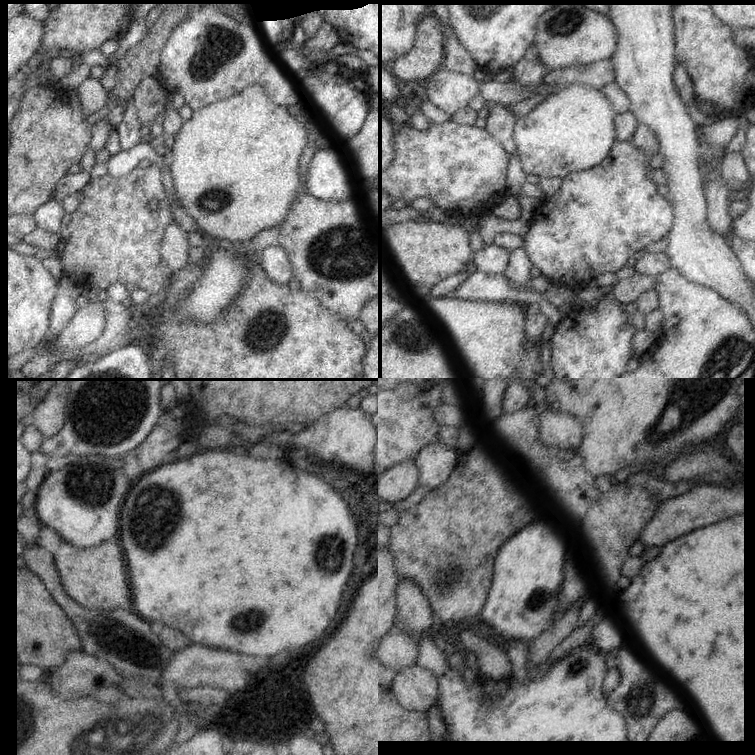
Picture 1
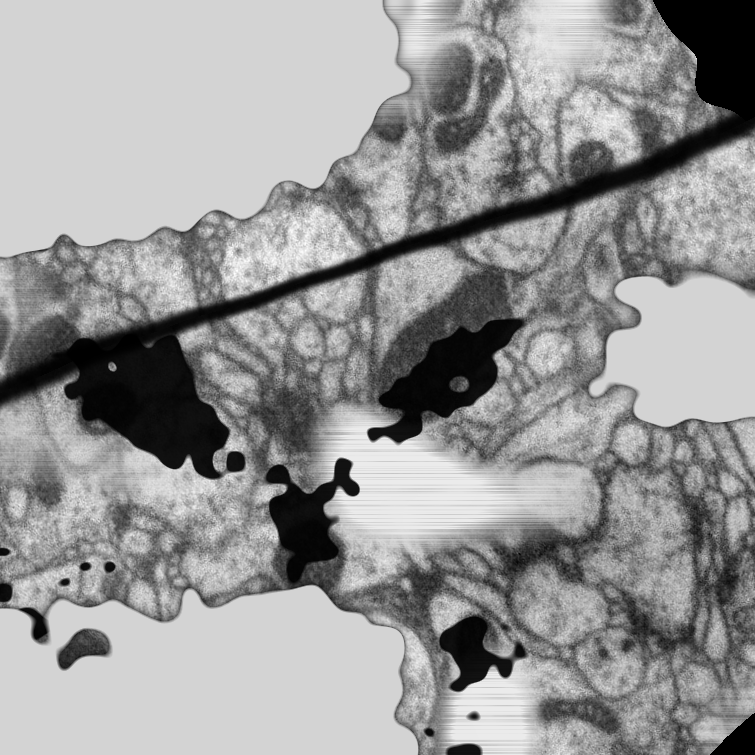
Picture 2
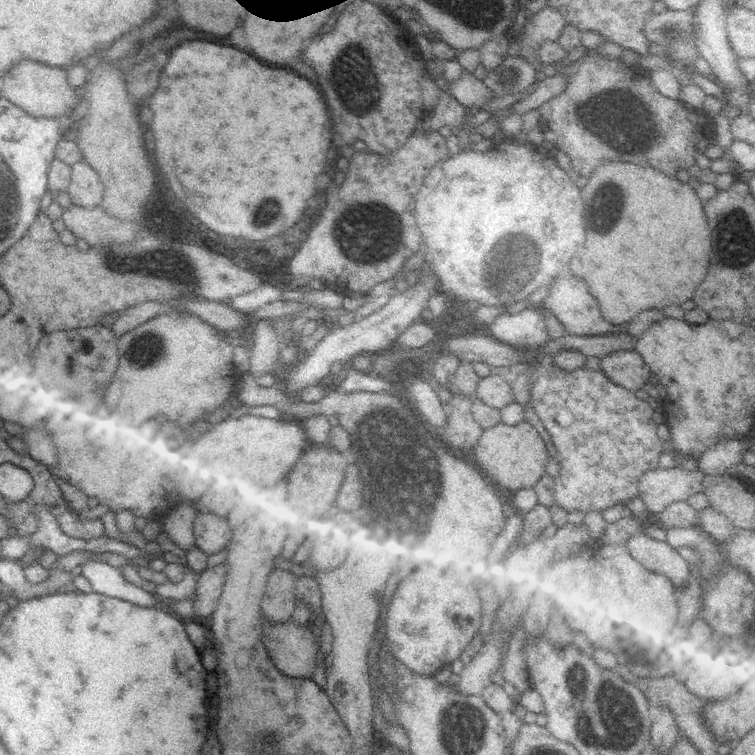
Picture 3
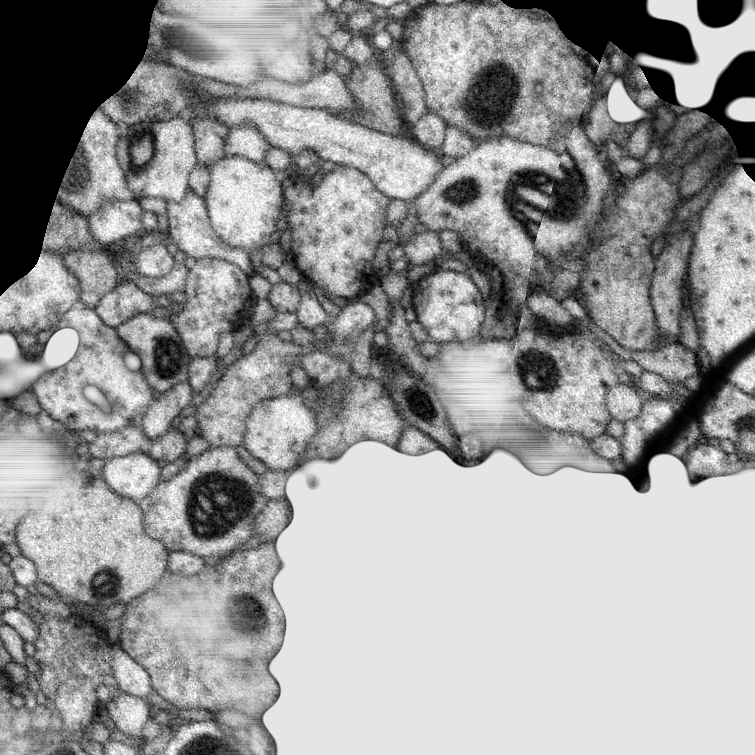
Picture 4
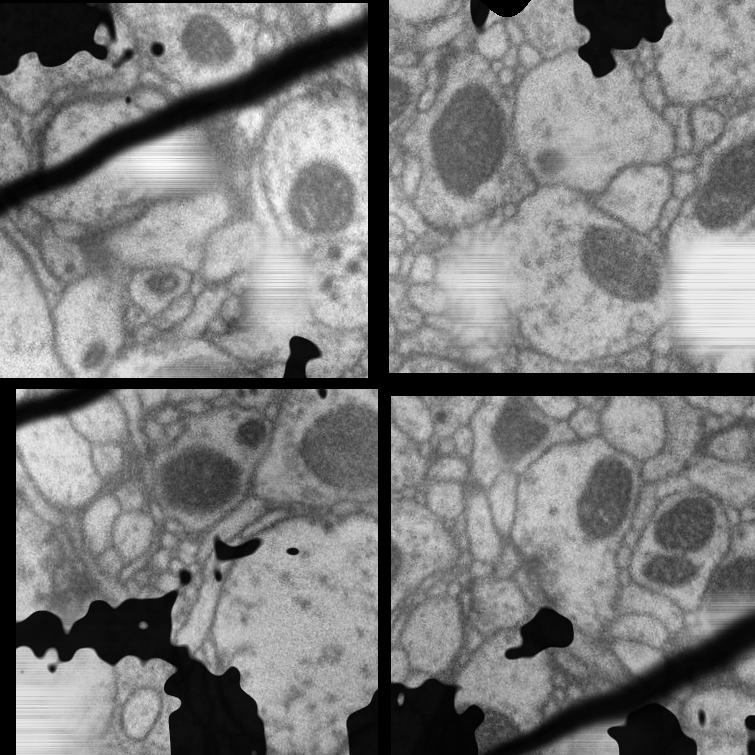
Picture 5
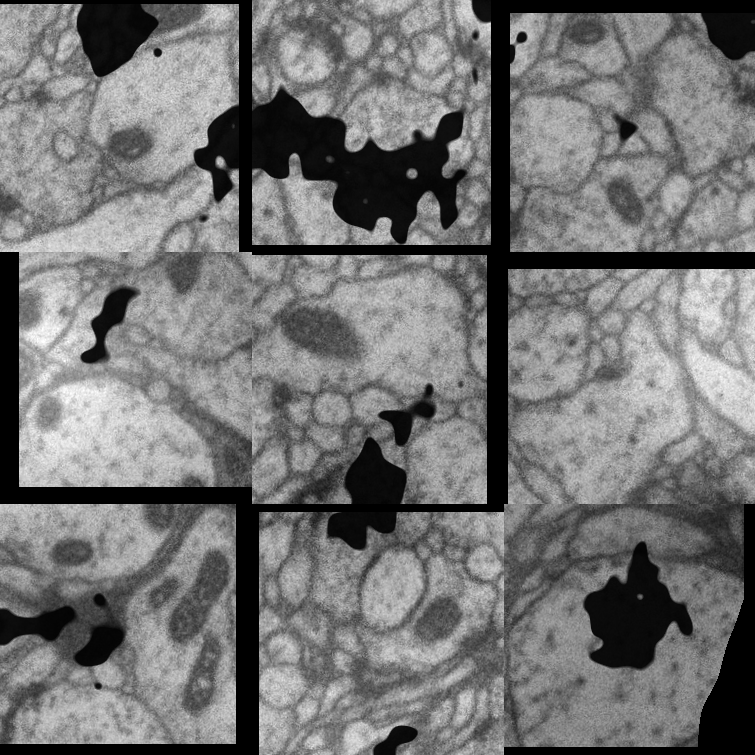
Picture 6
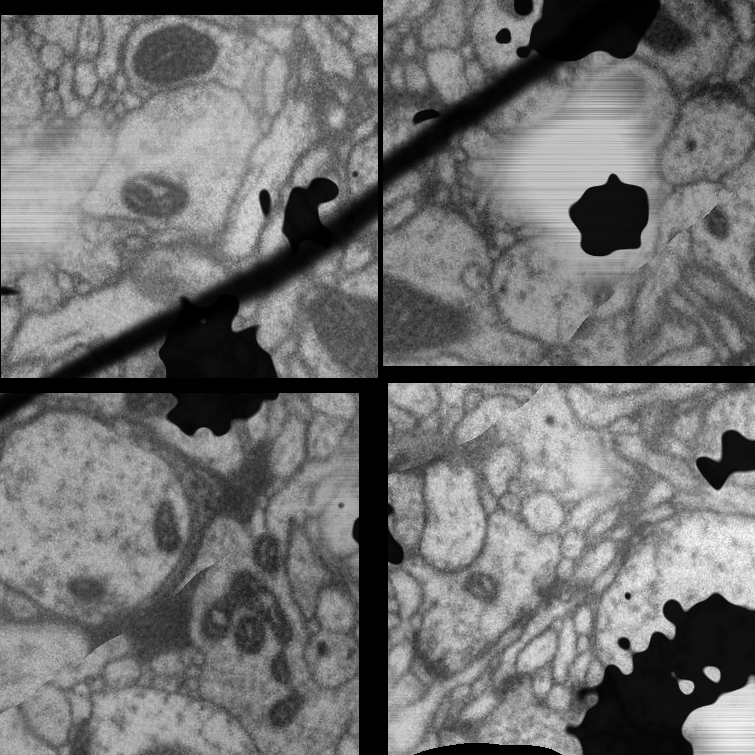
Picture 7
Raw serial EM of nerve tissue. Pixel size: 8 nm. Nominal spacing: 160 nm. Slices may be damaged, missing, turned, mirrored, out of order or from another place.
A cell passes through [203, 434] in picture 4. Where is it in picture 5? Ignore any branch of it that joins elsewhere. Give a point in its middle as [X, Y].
[433, 635]

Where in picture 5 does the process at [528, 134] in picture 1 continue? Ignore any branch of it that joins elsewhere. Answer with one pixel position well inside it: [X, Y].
[571, 507]

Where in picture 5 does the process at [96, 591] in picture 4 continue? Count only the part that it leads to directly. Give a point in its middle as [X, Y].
[580, 119]

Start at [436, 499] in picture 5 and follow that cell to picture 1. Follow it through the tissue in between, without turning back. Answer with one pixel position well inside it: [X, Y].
[450, 91]

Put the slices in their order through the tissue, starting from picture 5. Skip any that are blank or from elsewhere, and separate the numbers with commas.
5, 3, 2, 7, 6, 1, 4

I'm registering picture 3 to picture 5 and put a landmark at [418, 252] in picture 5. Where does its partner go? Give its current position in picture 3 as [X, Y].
[532, 73]

